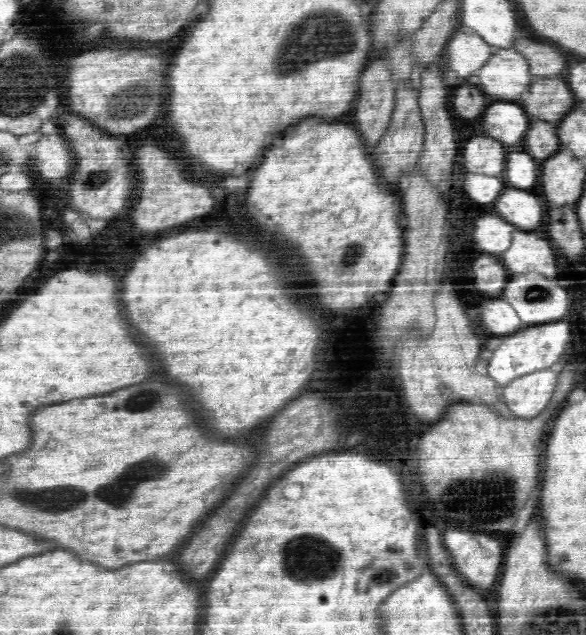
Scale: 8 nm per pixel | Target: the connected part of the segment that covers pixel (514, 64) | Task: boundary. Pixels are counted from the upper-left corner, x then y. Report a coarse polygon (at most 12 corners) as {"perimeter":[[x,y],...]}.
{"perimeter":[[500,49],[472,80],[495,99],[531,86],[527,59]]}

